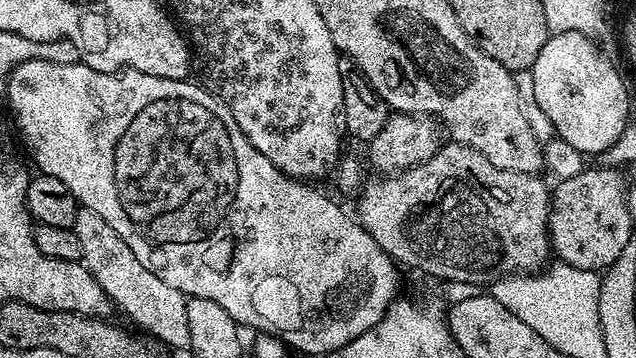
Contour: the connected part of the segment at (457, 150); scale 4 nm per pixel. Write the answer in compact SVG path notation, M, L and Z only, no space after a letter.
M451 141L448 144L448 147L447 144L440 146L439 152L421 165L386 177L375 177L379 179L371 184L368 182L357 195L357 222L396 264L404 268L416 267L435 279L448 279L451 285L490 285L514 273L531 273L542 268L543 254L549 251L549 187L542 183L539 175L497 169L497 165L490 163L479 151L463 143Z

